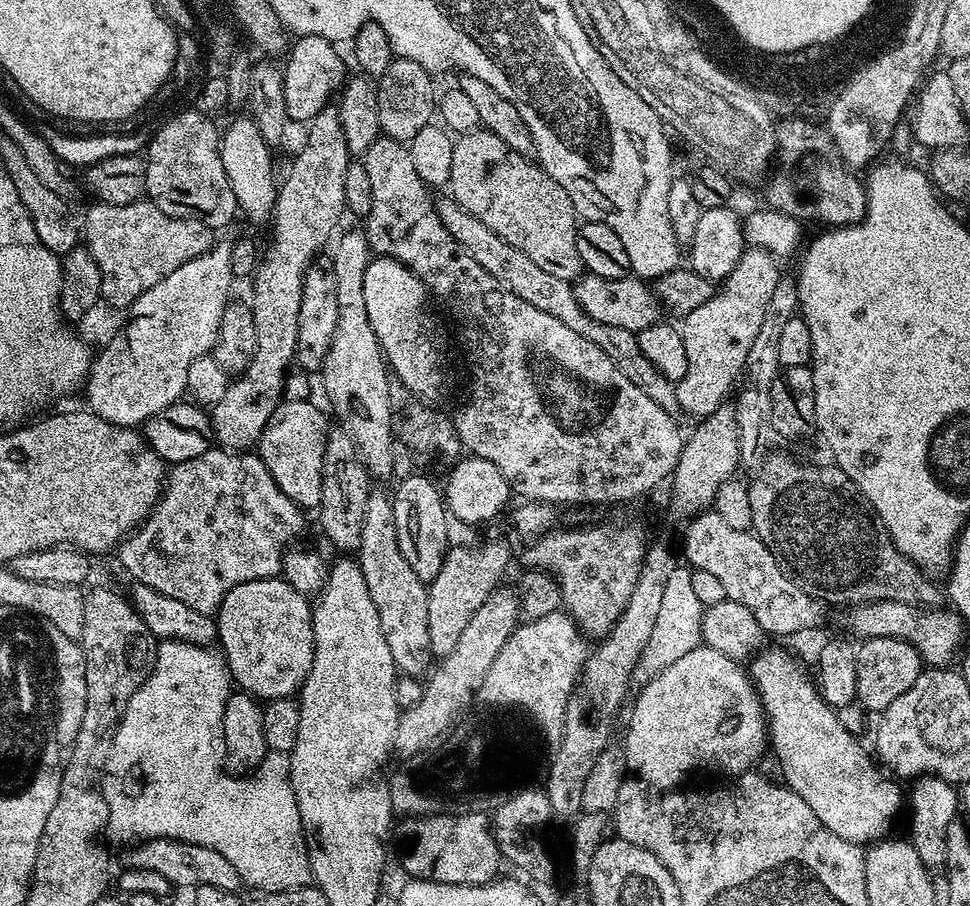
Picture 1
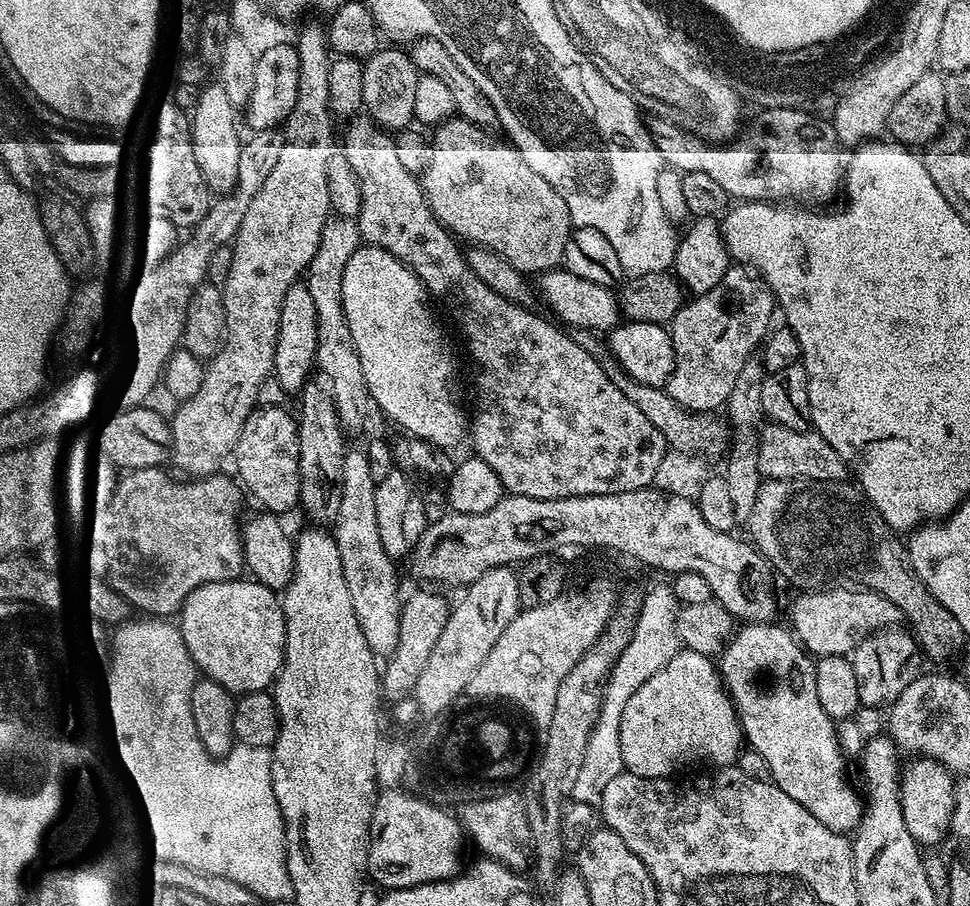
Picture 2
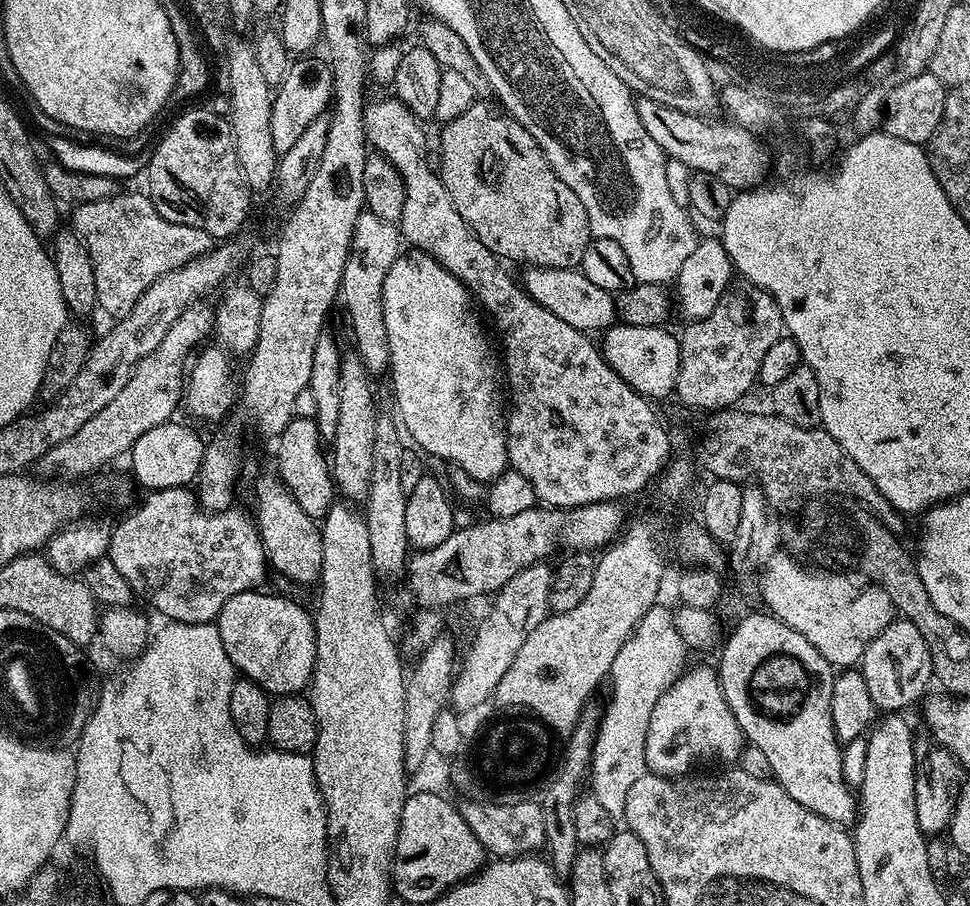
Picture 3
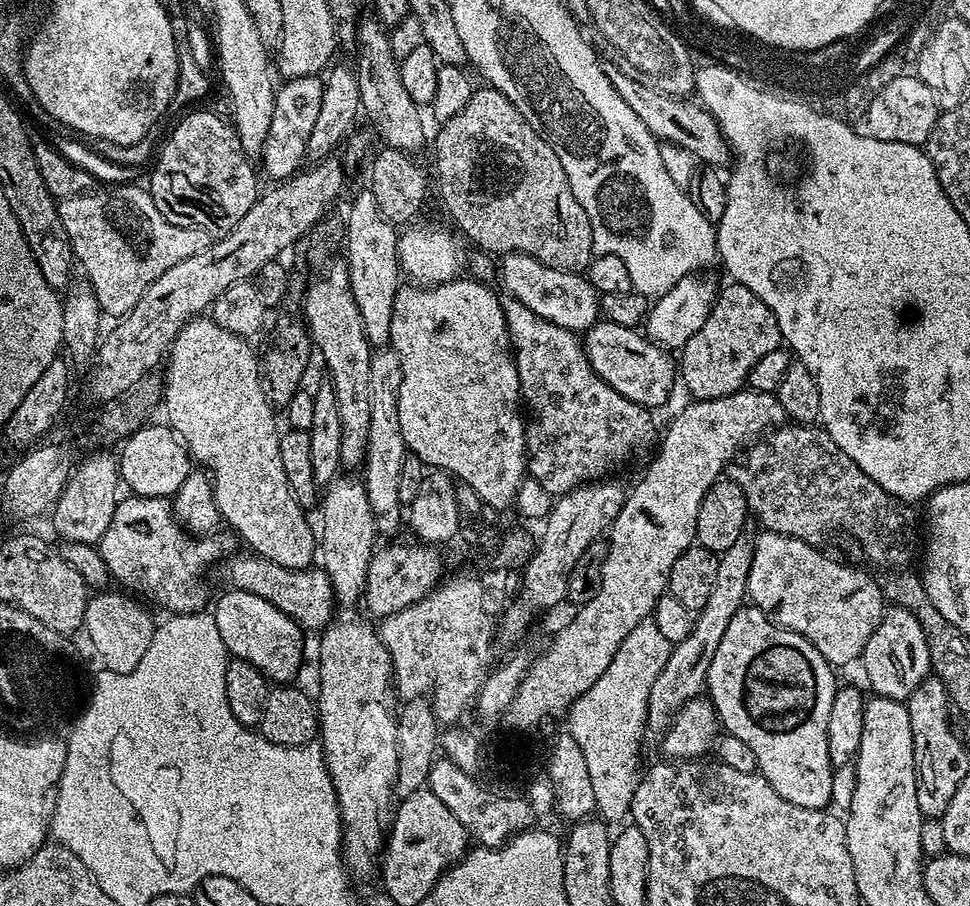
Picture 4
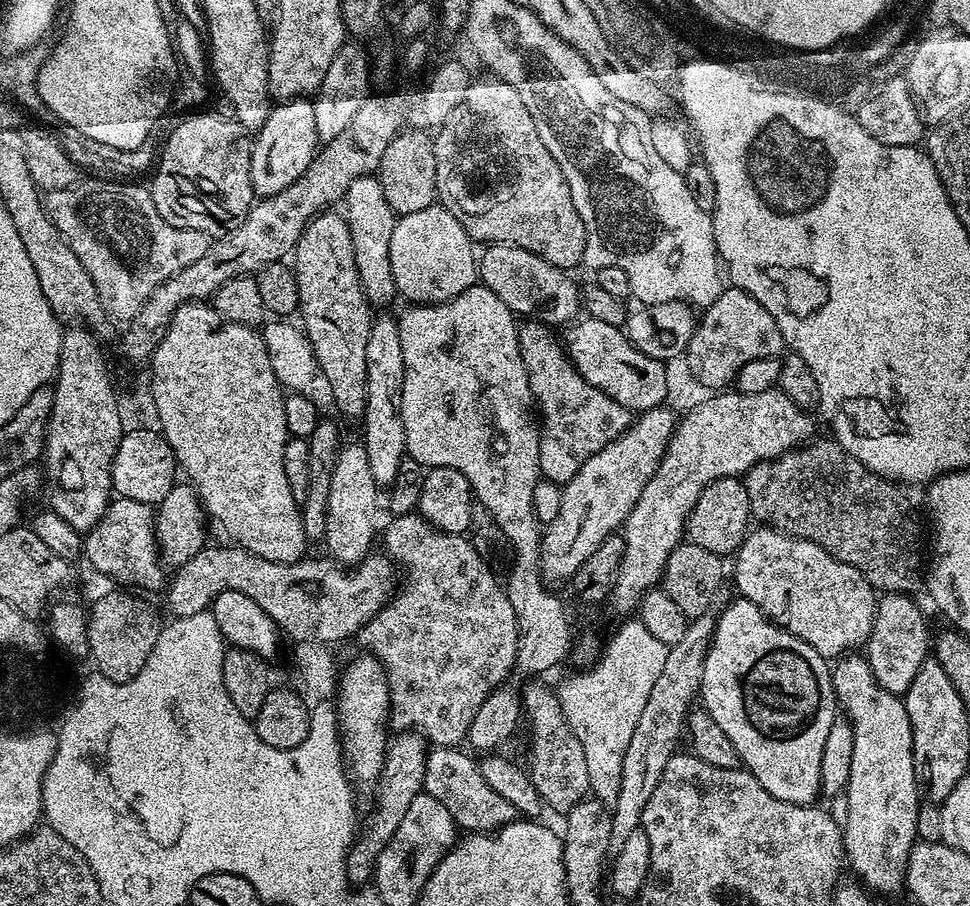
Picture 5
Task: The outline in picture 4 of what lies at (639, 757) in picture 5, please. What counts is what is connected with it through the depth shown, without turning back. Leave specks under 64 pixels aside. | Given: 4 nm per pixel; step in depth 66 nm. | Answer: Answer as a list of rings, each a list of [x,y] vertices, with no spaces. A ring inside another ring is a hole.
[[[749,531],[738,536],[730,549],[718,558],[718,573],[714,587],[693,621],[692,629],[682,642],[673,645],[666,666],[659,671],[650,688],[647,699],[647,731],[656,736],[663,735],[672,725],[675,714],[689,701],[699,697],[707,685],[710,662],[722,642],[722,635],[730,624],[730,619],[745,605],[747,599],[750,563],[753,561],[754,538]]]

